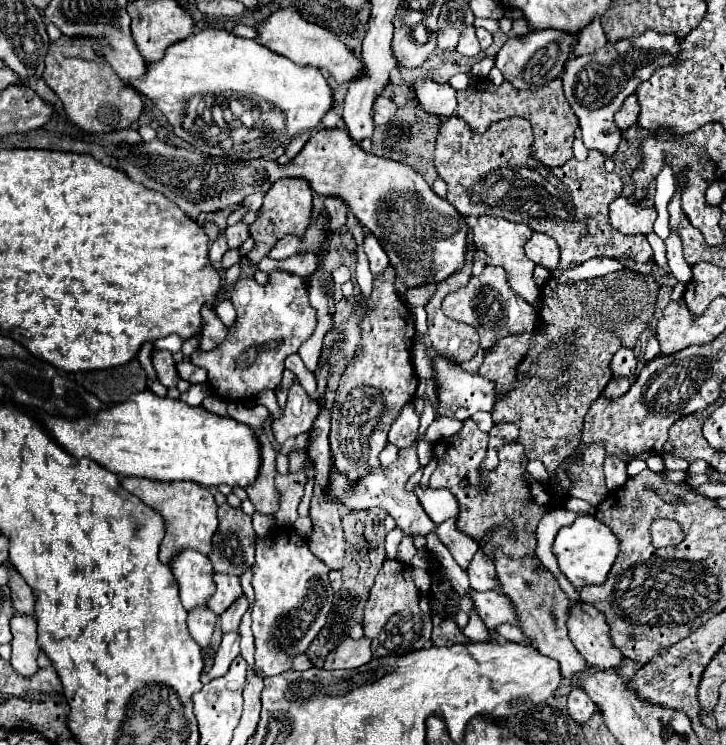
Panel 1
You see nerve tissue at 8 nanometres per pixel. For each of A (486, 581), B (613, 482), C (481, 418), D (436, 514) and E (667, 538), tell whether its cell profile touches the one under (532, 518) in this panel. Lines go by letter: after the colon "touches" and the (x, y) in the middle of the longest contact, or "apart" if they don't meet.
A: touches (485, 534)
B: apart
C: touches (478, 426)
D: touches (453, 496)
E: apart

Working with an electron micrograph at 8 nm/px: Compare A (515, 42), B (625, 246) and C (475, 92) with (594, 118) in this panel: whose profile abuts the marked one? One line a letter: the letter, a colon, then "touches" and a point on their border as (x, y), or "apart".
A: touches (563, 64)
B: touches (598, 151)
C: touches (573, 112)

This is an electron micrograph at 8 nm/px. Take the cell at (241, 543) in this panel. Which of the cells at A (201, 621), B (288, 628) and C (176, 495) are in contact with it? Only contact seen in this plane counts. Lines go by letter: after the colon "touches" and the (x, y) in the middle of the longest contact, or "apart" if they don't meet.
A: apart
B: touches (254, 551)
C: touches (215, 531)

